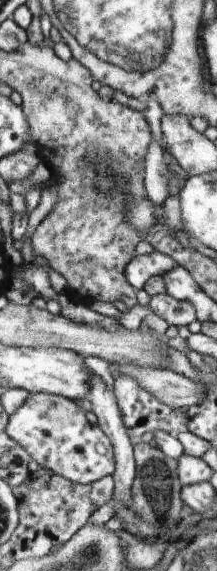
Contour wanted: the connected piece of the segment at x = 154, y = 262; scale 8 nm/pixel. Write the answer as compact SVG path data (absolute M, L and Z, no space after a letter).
M156 250L150 255L142 255L135 257L126 265L124 275L126 280L134 289L142 290L144 283L151 279L153 276L162 276L164 273L168 273L170 269L174 269L177 263Z

